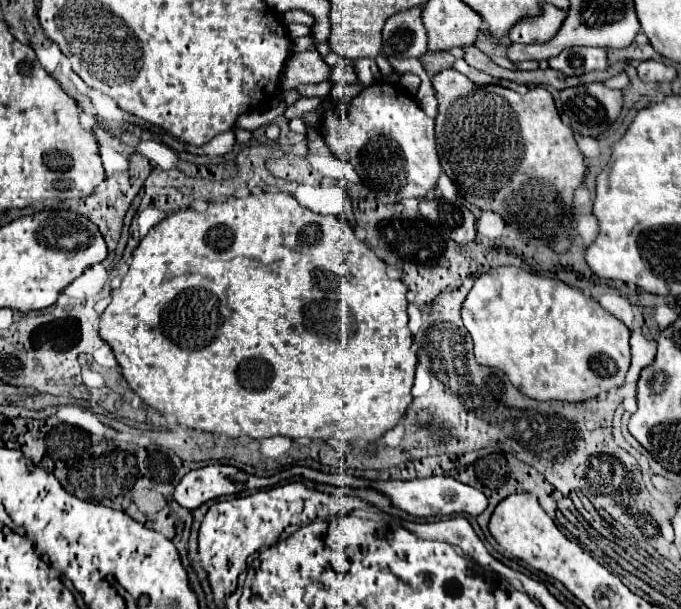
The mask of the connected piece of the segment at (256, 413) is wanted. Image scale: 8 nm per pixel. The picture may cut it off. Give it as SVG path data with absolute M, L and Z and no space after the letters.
M250 194L248 198L228 198L226 202L212 202L206 212L194 208L176 210L156 224L138 244L128 274L120 288L112 292L112 302L100 316L100 336L106 340L124 372L128 386L156 408L160 414L176 416L182 426L226 434L230 438L250 436L256 440L270 436L298 438L336 438L338 442L366 440L376 442L384 432L394 428L412 402L410 388L414 384L416 354L412 352L412 332L406 314L406 286L386 274L386 264L360 242L350 228L336 216L322 216L300 206L290 194Z

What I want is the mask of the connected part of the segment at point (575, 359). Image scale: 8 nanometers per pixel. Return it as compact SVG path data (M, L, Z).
M516 266L490 270L474 282L462 306L462 322L474 340L476 360L482 366L502 370L522 394L534 400L590 400L600 392L622 386L630 368L630 330L622 320L580 290Z

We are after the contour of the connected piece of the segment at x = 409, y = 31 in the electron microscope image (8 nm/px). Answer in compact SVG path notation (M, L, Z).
M410 8L406 12L398 12L386 20L382 30L382 54L386 58L420 58L426 54L426 32L422 26L422 8Z

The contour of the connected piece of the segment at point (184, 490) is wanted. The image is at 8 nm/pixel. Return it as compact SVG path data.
M210 464L184 474L174 490L174 500L186 508L196 510L208 500L242 494L248 490L248 474L226 464Z

